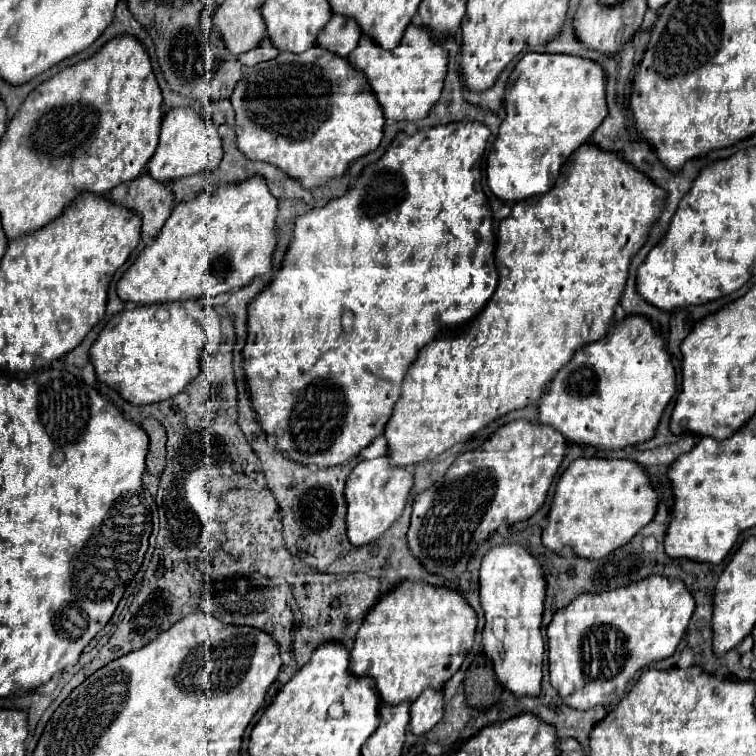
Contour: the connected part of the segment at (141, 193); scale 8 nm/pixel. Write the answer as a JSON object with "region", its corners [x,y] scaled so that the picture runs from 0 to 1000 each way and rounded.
{"region":[[[188,229],[169,245],[156,245],[148,255],[143,255],[143,263],[183,279],[188,284],[188,308],[196,313],[209,311],[230,271],[228,250],[196,229]]]}

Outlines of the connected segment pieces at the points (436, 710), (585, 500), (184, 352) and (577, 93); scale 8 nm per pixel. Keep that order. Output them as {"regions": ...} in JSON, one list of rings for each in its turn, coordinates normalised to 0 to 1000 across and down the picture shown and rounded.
{"regions":[[[[563,911],[550,927],[545,927],[542,938],[542,967],[548,972],[558,972],[569,967],[587,946],[587,917],[577,911]]],[[[767,604],[741,628],[725,694],[717,702],[717,718],[735,731],[746,721],[754,721],[765,737],[796,739],[854,697],[868,681],[868,671],[870,655],[847,612],[833,607]]],[[[265,396],[217,403],[185,403],[153,414],[132,438],[119,475],[132,504],[177,536],[209,533],[233,520],[265,493],[270,448],[292,451],[291,419]]],[[[696,70],[672,104],[667,142],[669,155],[661,165],[659,184],[653,187],[653,205],[646,205],[643,231],[651,255],[672,269],[680,269],[725,255],[741,231],[746,213],[770,189],[775,189],[802,157],[802,97],[796,86],[783,78],[746,70]]]]}

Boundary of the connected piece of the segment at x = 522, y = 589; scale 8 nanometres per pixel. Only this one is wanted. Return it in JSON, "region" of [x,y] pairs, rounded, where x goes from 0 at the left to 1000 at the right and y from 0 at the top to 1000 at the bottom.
{"region":[[[653,721],[638,739],[635,792],[643,816],[638,853],[653,877],[659,903],[683,919],[712,919],[720,872],[720,845],[714,835],[722,792],[720,753],[709,747],[709,739],[690,721]]]}

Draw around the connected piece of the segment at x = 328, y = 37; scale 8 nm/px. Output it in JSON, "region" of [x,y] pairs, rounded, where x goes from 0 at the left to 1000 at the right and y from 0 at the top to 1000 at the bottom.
{"region":[[[442,20],[434,28],[434,33],[423,41],[421,57],[423,57],[423,62],[429,62],[439,70],[447,70],[450,75],[460,75],[471,65],[476,46],[479,46],[479,38],[471,30],[471,25],[455,22],[455,20]]]}

